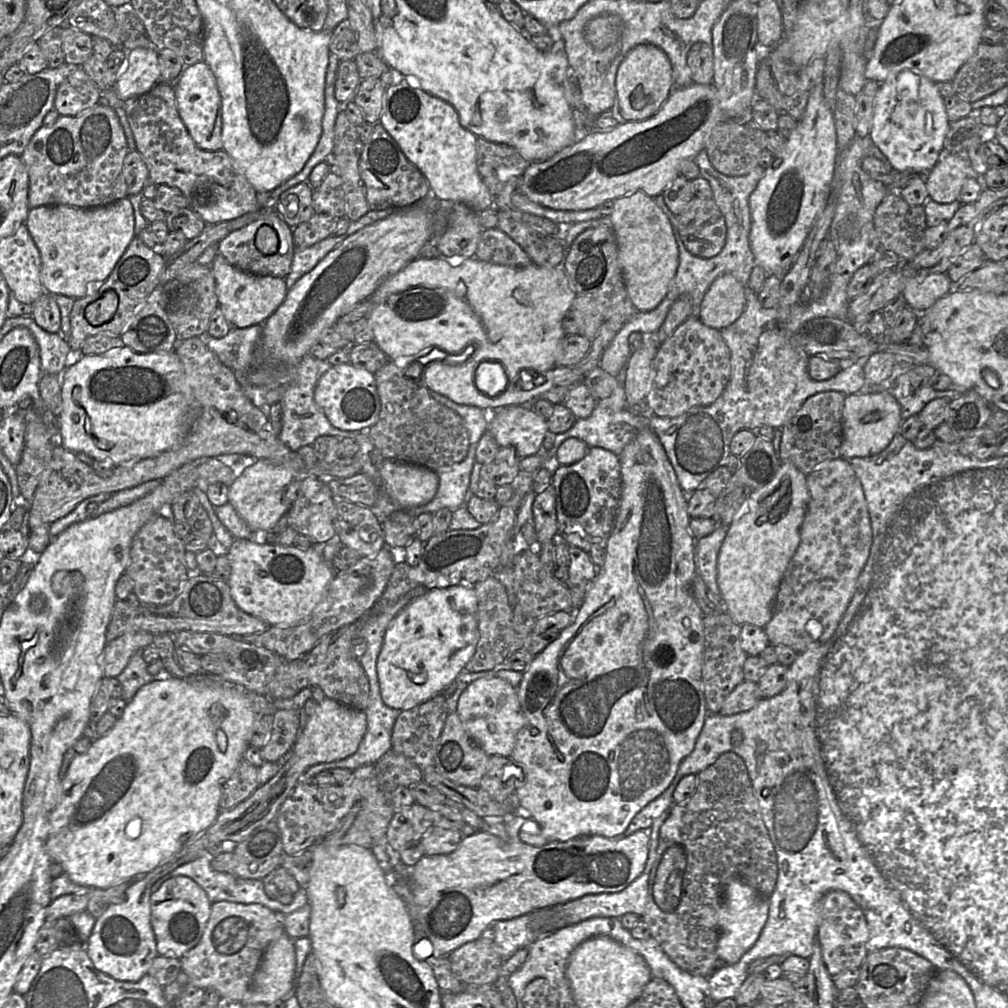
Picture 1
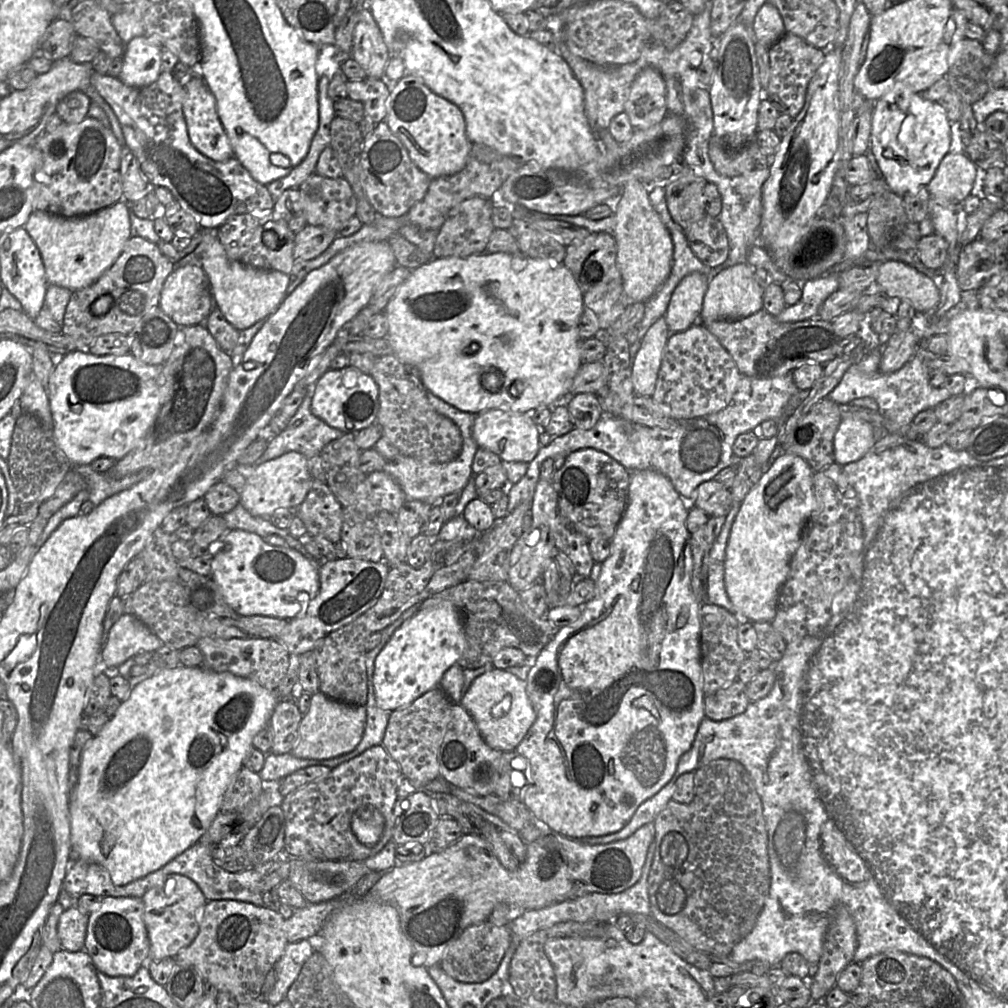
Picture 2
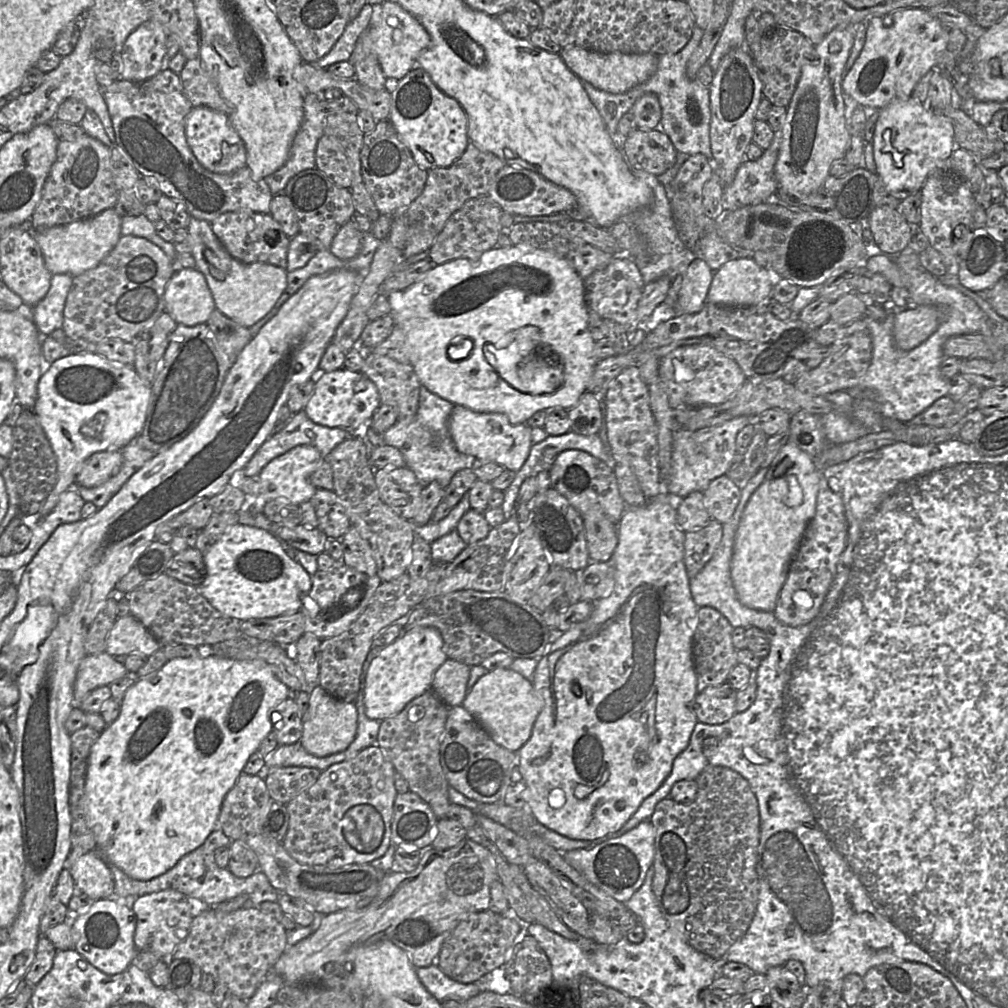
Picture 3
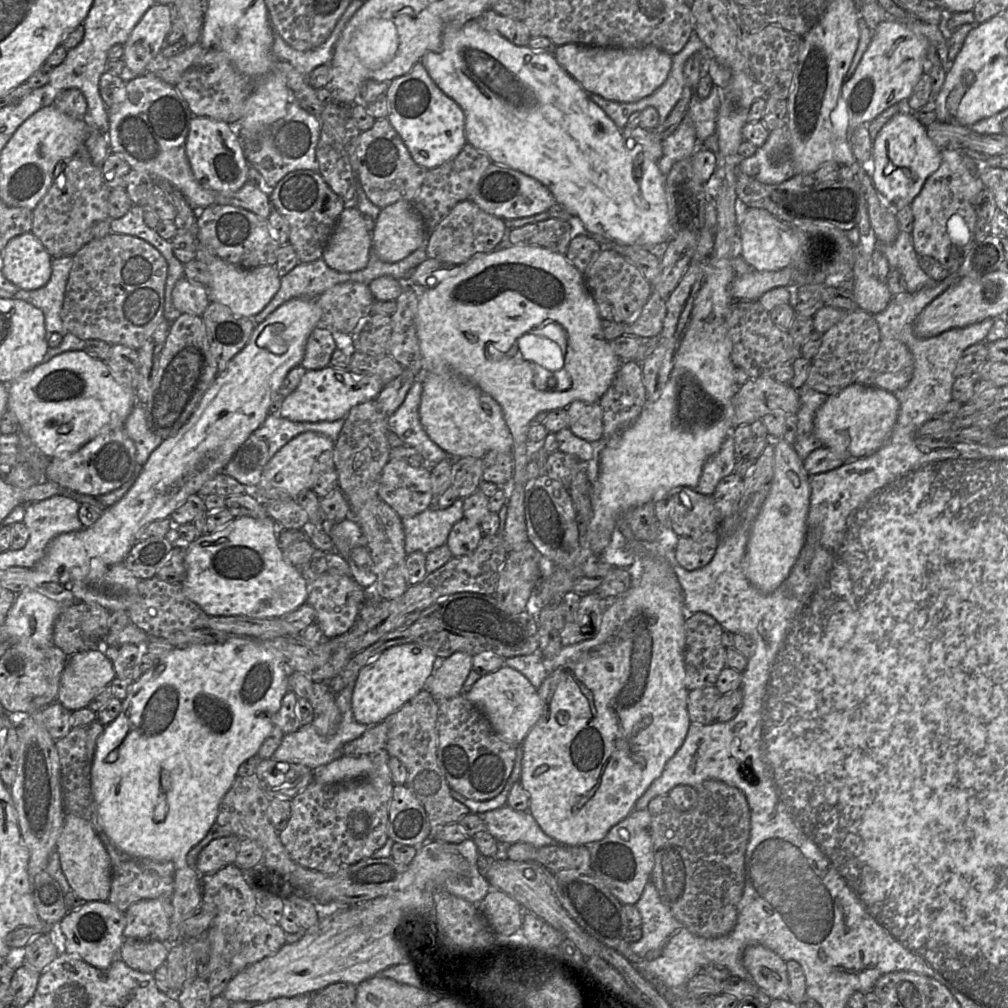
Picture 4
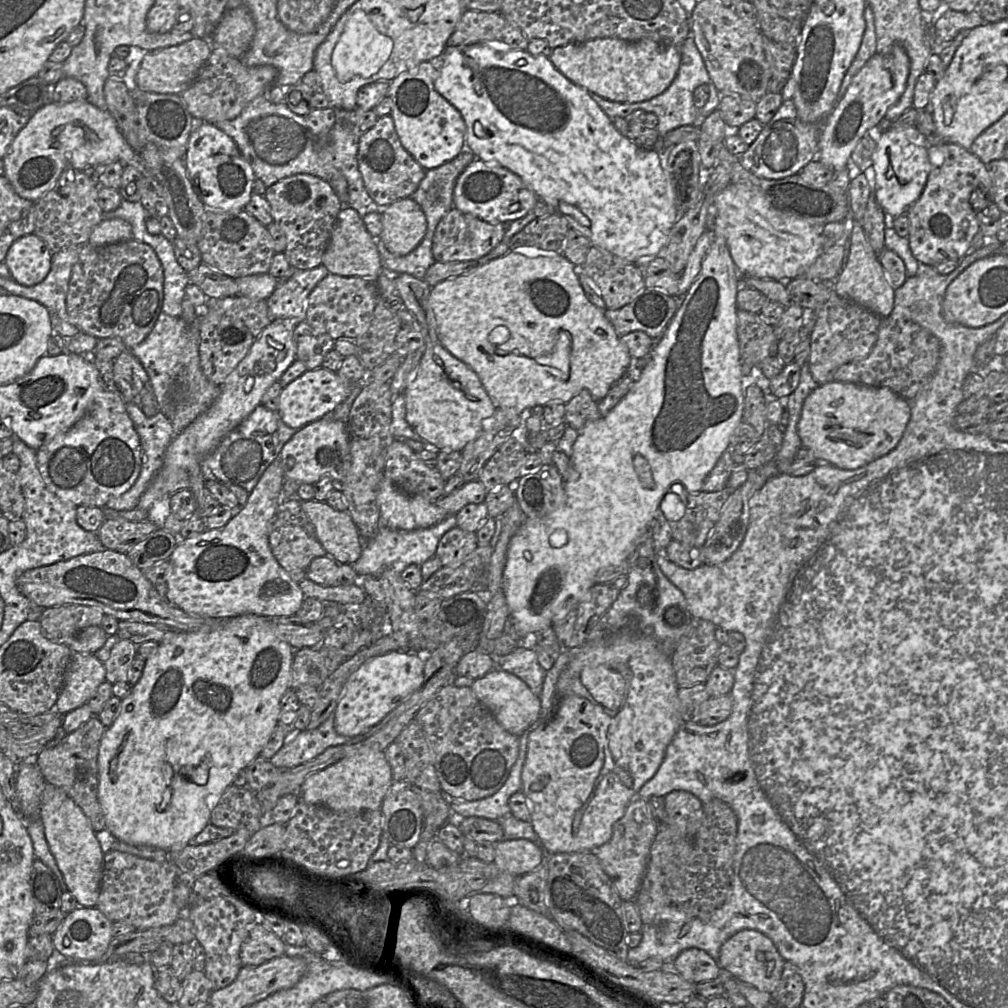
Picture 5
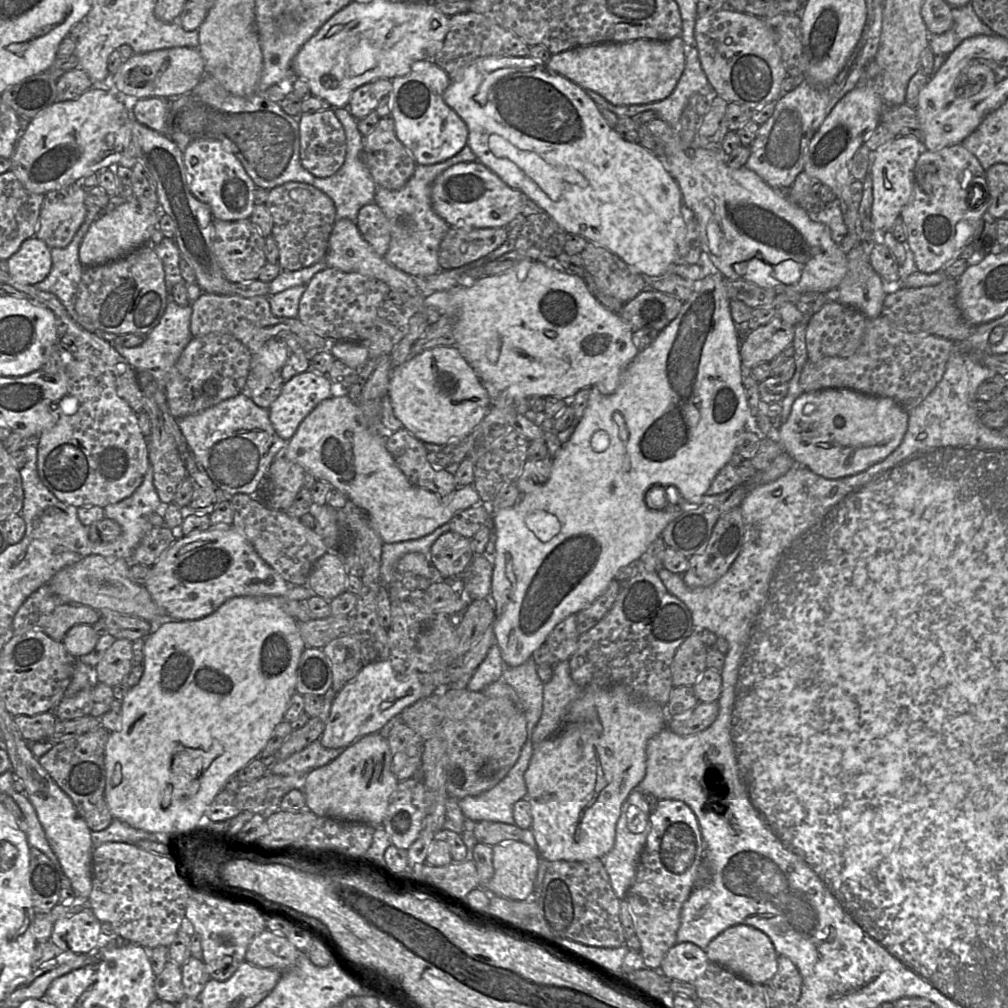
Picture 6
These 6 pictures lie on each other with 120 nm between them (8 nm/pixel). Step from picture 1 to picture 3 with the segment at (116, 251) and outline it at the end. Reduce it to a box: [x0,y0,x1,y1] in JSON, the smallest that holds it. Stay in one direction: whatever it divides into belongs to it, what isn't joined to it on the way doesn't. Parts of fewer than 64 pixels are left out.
[33,208,121,277]

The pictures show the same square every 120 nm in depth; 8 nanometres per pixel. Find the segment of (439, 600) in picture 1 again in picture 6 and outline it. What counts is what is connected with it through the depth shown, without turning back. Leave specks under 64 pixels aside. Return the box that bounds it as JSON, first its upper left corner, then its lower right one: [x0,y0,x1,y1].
[319,659,422,748]

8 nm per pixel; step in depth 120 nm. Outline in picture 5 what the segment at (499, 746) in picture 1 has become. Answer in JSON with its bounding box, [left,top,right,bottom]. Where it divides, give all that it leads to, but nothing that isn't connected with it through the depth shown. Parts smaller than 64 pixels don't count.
[471,667,541,737]

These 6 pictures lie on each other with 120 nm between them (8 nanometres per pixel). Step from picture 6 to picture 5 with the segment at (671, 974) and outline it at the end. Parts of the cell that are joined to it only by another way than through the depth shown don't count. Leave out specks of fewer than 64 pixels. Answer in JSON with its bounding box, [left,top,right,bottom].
[671,948,720,984]

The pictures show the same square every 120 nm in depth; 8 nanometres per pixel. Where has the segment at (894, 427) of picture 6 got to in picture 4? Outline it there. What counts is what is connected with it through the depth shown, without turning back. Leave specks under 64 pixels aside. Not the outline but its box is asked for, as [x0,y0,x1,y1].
[814,383,900,459]

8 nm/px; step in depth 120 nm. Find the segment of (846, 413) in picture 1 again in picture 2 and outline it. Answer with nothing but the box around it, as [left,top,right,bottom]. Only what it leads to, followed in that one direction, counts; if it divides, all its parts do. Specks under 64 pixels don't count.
[834,416,876,465]

